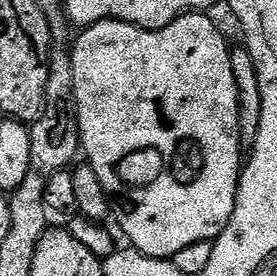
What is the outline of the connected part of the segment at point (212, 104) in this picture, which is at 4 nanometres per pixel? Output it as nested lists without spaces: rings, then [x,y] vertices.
[[[181,16],[173,25],[161,30],[143,30],[128,22],[95,22],[79,31],[76,43],[71,43],[72,71],[74,72],[74,96],[76,97],[76,122],[80,126],[80,144],[87,165],[94,168],[102,188],[106,188],[114,203],[114,218],[120,221],[120,230],[129,238],[131,245],[147,258],[171,260],[182,248],[190,244],[212,242],[230,224],[230,216],[236,207],[236,193],[240,187],[242,147],[240,121],[238,120],[238,88],[234,85],[234,72],[230,69],[232,50],[222,35],[216,34],[204,16]]]

